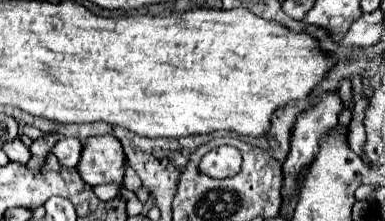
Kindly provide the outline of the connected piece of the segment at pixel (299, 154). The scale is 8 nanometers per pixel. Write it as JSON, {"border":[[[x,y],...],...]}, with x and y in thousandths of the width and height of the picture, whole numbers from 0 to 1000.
{"border":[[[865,412],[865,421],[844,421],[823,448],[823,466],[813,484],[803,484],[797,502],[787,502],[771,538],[766,538],[766,566],[761,566],[761,593],[756,593],[756,674],[751,674],[751,701],[735,738],[735,900],[751,910],[766,873],[771,873],[771,792],[803,747],[803,729],[813,729],[813,701],[823,692],[829,674],[829,629],[860,584],[875,566],[875,538],[881,538],[881,511],[891,502],[891,457],[881,448],[881,421]]]}

